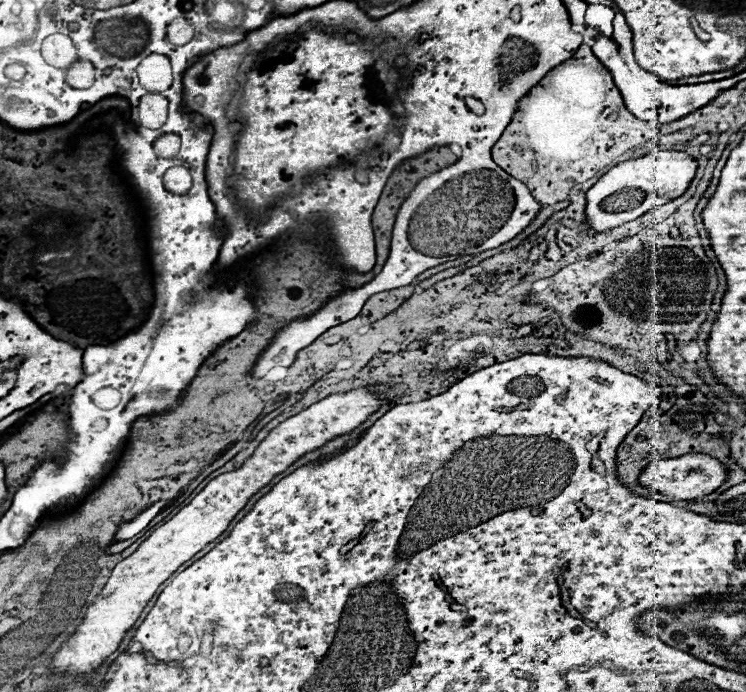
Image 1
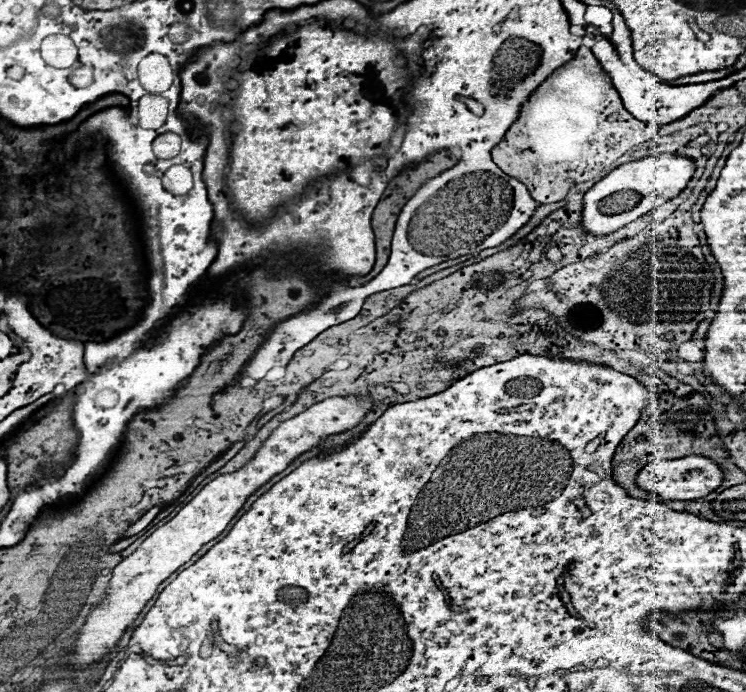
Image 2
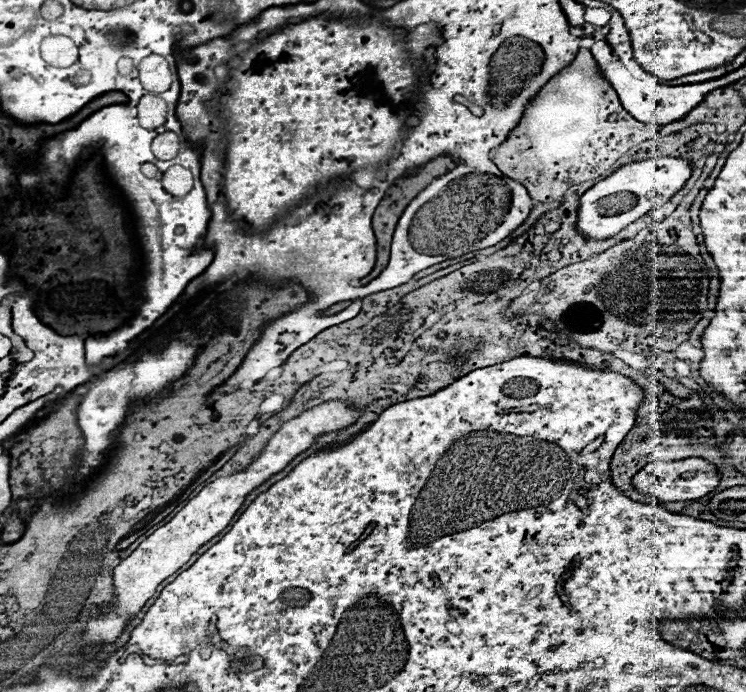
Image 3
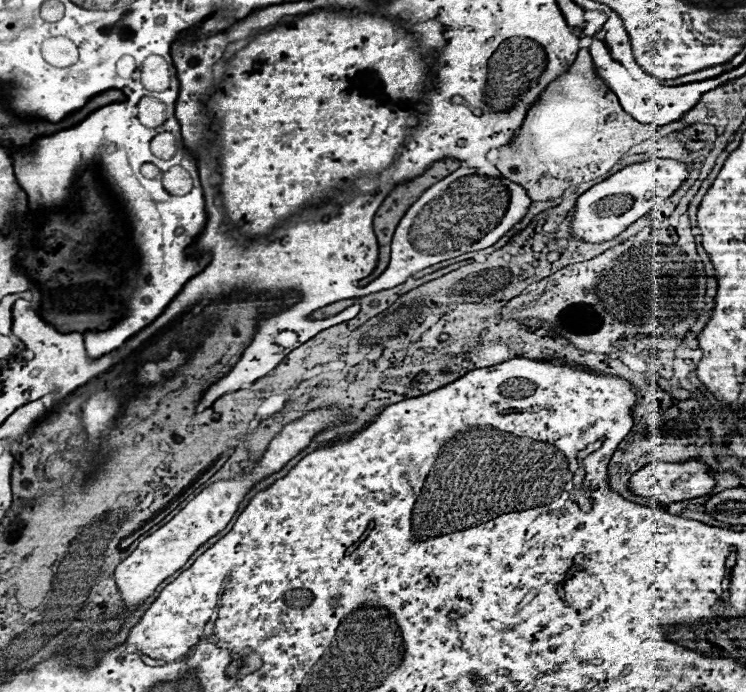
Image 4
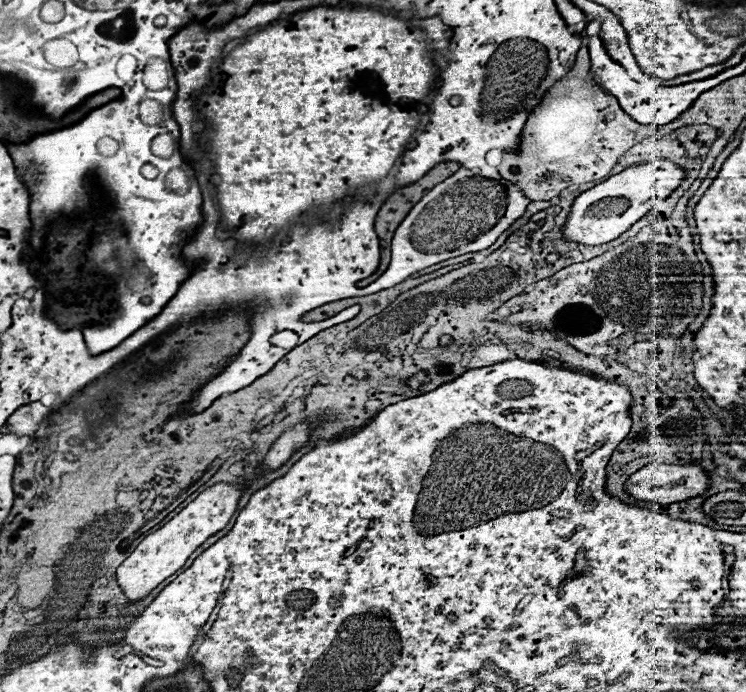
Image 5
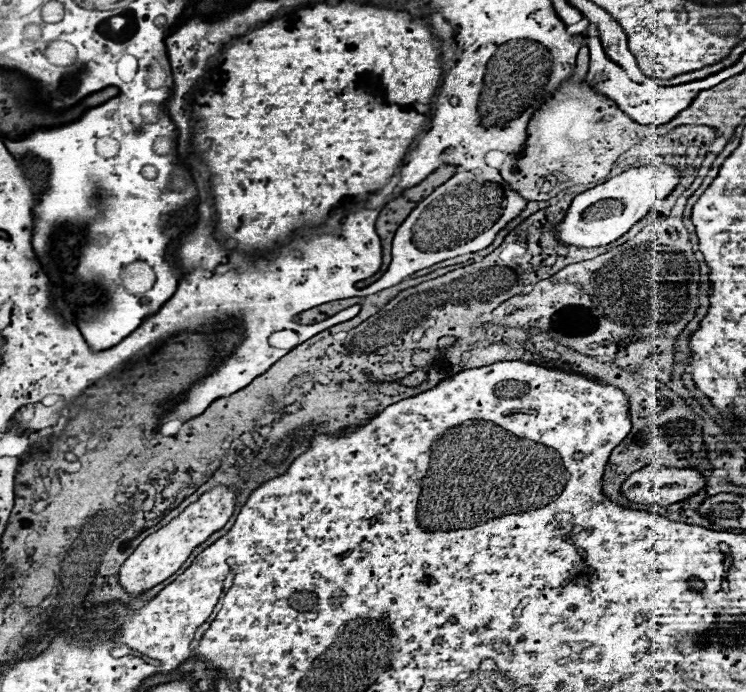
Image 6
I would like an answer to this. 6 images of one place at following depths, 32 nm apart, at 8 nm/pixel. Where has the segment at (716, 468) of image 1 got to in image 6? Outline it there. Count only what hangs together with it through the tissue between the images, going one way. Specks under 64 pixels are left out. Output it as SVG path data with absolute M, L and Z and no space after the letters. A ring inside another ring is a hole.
M664 464L640 468L622 484L622 492L628 500L660 506L682 502L698 494L702 488L706 488L706 478L698 468L676 468Z

